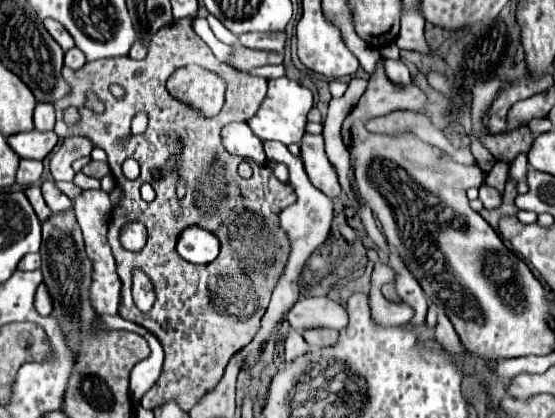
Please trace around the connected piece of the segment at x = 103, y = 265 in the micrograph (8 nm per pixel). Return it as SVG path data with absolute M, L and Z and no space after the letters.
M84 190L80 196L74 198L74 214L78 218L78 224L84 234L86 242L86 252L94 264L94 274L92 274L92 304L98 314L108 314L116 316L118 306L120 306L120 278L116 274L116 264L112 250L108 246L106 234L108 234L108 218L110 218L110 200L104 190Z

